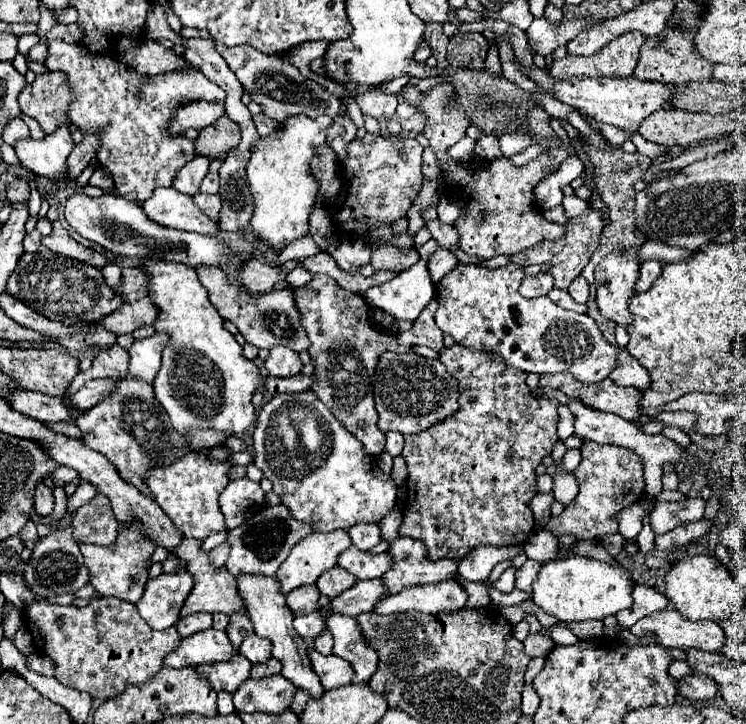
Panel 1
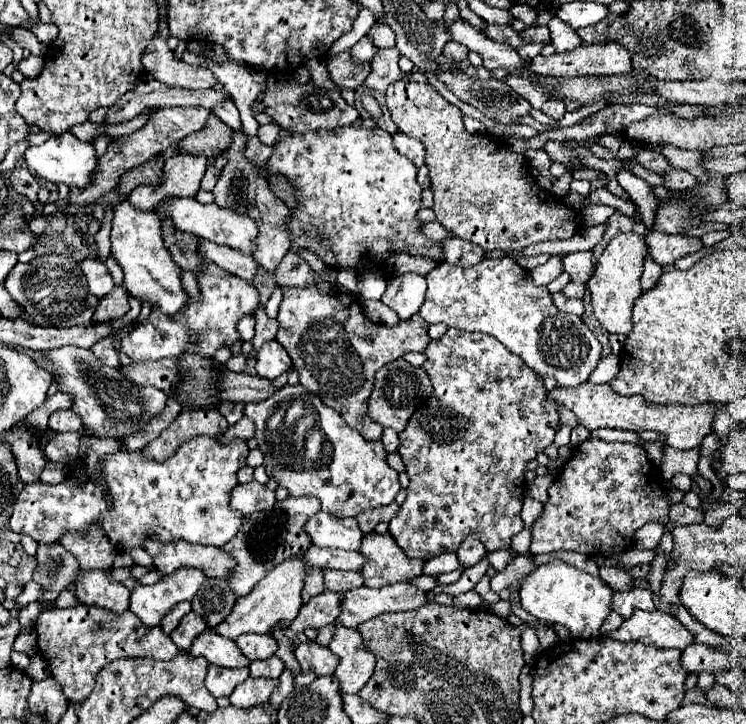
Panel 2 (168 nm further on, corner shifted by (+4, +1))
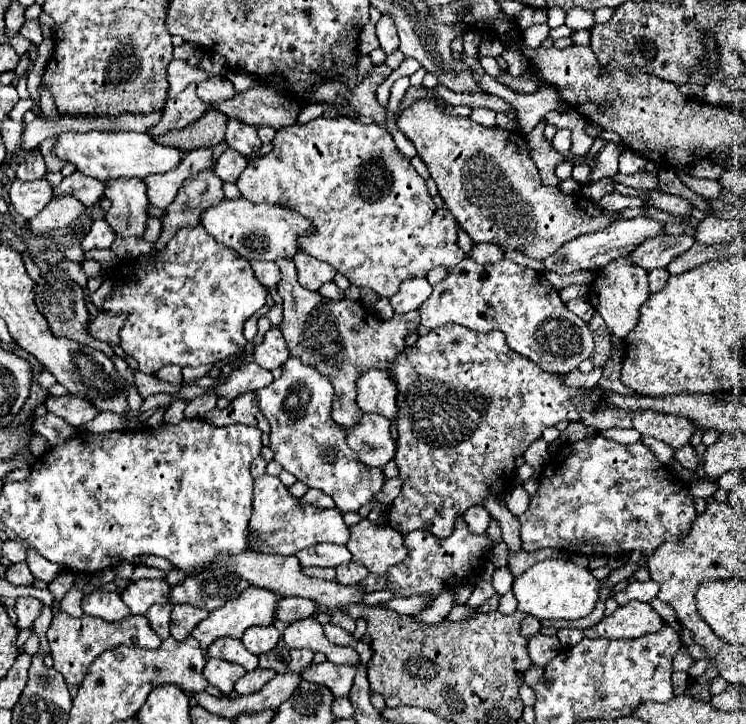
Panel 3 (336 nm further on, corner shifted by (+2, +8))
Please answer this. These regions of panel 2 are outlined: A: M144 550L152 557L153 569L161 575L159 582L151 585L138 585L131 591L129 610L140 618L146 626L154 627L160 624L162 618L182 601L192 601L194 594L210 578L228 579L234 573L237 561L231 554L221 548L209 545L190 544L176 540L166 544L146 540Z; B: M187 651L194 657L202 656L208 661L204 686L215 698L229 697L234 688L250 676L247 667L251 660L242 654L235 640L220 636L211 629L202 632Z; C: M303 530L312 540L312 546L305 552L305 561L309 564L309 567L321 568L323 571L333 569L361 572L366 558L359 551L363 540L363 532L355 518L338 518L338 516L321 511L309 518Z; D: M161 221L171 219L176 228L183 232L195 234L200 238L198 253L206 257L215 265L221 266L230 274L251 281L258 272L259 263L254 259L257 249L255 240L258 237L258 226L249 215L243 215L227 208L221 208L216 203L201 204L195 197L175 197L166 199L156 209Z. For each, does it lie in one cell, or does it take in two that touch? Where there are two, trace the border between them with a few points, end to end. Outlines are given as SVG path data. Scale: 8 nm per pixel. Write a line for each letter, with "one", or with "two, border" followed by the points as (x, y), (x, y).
A: two, border (161, 577), (170, 575), (178, 568), (193, 567), (198, 568), (207, 578)
B: two, border (209, 664), (213, 663), (223, 667), (246, 667)
C: two, border (312, 545), (335, 548), (358, 551)
D: two, border (200, 239), (208, 239), (227, 245), (230, 248), (252, 256)

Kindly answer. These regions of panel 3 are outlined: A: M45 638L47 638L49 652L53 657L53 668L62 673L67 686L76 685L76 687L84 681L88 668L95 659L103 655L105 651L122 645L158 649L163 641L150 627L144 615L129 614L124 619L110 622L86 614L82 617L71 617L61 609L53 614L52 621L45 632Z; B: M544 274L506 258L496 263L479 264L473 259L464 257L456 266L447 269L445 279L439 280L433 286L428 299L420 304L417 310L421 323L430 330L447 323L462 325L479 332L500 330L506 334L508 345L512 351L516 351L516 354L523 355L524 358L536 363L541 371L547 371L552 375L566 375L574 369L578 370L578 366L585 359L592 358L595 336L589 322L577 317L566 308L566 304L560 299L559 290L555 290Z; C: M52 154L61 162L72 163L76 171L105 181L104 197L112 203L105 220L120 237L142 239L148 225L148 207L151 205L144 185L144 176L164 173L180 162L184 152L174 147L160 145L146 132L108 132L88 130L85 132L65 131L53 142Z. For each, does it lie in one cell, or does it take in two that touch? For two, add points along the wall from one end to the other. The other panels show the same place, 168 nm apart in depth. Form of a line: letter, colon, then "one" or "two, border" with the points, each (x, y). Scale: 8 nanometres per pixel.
A: one
B: one
C: two, border (142, 179), (136, 177), (117, 177), (110, 179), (106, 183)

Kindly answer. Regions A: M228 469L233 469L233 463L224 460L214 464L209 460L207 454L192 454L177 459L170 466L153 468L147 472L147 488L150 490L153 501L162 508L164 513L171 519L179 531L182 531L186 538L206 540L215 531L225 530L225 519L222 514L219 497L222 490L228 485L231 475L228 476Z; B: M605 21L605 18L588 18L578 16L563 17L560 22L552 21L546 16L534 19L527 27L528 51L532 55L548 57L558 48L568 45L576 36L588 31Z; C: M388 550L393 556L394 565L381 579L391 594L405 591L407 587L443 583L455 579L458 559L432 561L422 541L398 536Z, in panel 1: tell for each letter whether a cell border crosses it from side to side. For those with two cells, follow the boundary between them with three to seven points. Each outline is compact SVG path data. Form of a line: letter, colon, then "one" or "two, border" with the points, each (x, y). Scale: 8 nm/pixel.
A: one
B: one
C: one

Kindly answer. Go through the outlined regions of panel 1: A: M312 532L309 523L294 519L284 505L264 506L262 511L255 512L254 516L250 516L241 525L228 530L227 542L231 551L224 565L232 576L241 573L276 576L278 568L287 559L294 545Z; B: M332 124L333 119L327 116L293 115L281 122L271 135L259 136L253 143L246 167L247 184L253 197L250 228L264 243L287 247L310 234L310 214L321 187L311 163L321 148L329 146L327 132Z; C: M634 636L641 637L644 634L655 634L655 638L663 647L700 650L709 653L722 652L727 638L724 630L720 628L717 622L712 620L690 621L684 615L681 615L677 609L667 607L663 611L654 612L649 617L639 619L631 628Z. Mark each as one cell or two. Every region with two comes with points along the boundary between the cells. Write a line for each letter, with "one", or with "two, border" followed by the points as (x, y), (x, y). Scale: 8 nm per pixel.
A: one
B: one
C: one

